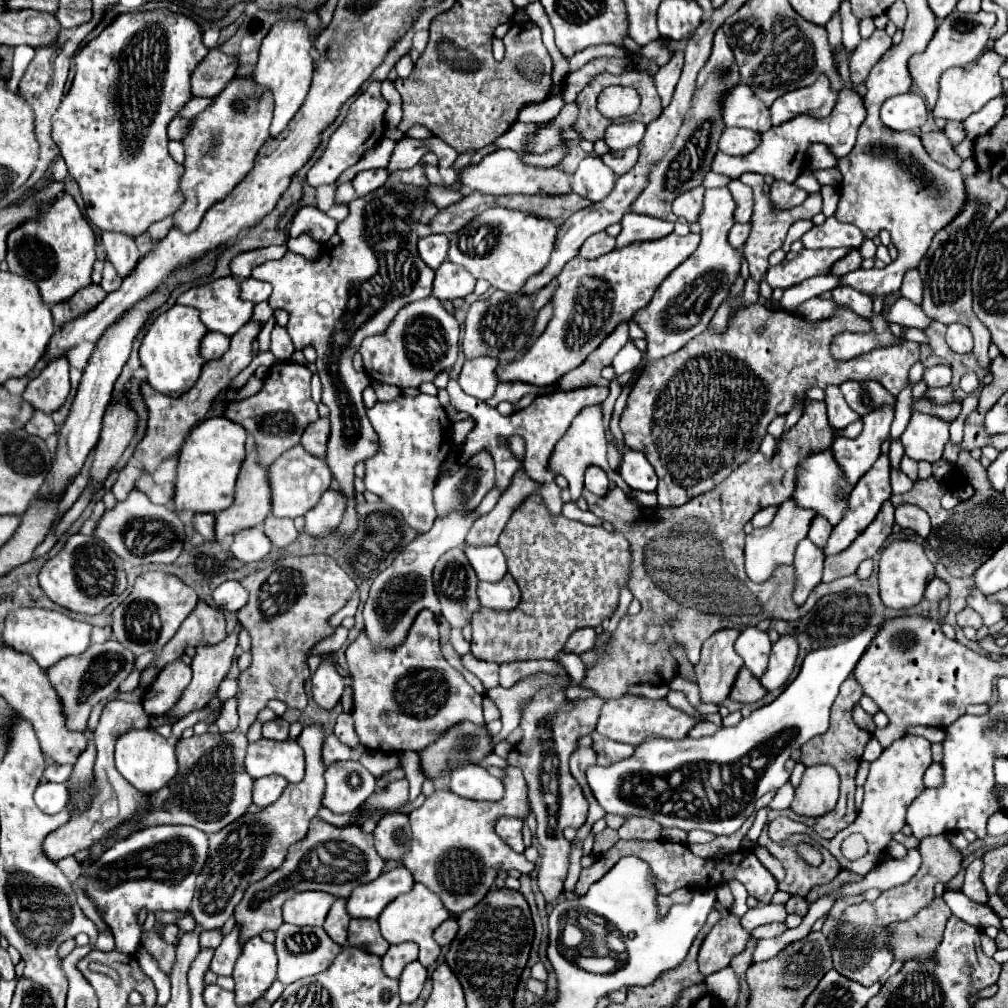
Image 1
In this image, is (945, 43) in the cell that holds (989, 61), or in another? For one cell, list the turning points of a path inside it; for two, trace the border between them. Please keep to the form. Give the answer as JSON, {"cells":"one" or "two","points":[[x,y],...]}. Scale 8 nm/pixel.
{"cells":"two","points":[[931,111],[934,109],[939,96],[938,87],[942,74],[946,70],[955,67],[971,65],[987,49]]}

